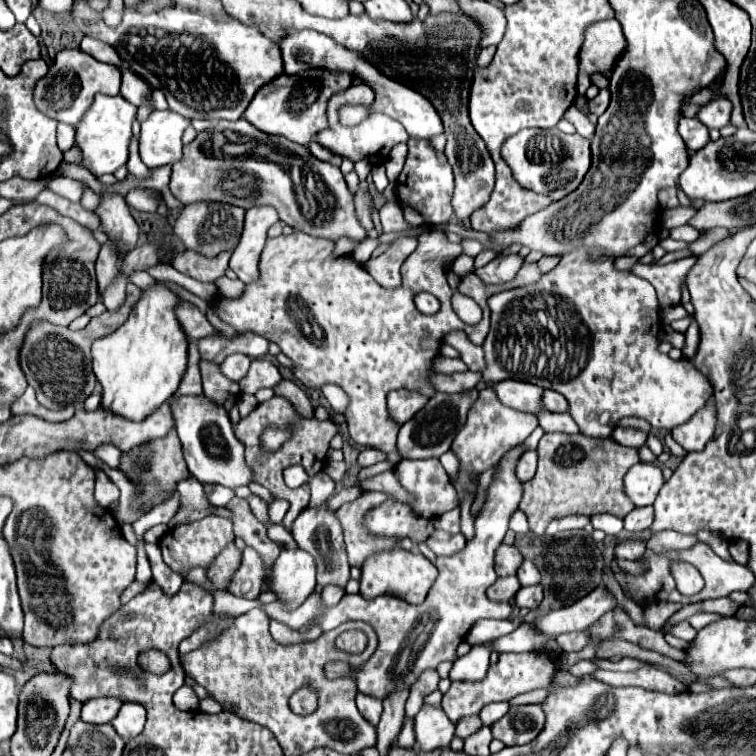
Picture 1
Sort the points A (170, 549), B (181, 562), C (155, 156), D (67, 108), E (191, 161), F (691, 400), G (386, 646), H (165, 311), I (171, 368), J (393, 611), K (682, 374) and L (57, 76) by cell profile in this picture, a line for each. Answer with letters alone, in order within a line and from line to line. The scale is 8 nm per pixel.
A B
C
D L
E
F K
G J
H I

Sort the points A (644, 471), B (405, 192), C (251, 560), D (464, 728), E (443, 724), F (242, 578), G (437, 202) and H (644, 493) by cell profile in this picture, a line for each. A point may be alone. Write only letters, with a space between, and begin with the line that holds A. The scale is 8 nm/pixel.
A H
B G
C F
D
E

